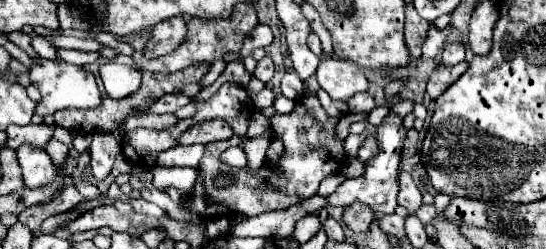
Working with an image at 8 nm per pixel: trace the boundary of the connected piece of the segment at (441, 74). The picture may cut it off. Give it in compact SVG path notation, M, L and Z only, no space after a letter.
M463 60L463 62L459 62L459 64L455 64L455 66L443 66L443 64L439 64L435 70L433 70L433 74L429 76L429 80L427 80L427 94L435 100L439 94L443 94L465 70L469 68L469 64Z

